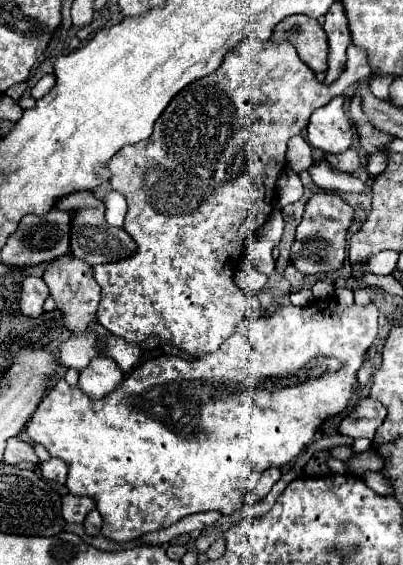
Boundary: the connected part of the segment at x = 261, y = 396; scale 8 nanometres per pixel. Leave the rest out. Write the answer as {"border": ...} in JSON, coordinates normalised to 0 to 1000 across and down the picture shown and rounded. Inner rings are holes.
{"border":[[[829,527],[806,531],[784,531],[767,542],[727,542],[727,538],[702,538],[687,542],[682,552],[663,556],[663,559],[643,559],[643,563],[603,563],[583,573],[578,591],[533,619],[519,627],[504,627],[484,637],[459,637],[449,630],[429,630],[429,627],[395,627],[385,634],[360,637],[355,644],[335,648],[295,680],[280,694],[270,694],[266,701],[256,701],[251,708],[221,708],[221,701],[196,687],[196,683],[176,683],[166,680],[156,669],[136,673],[132,687],[117,690],[112,704],[102,708],[97,722],[87,726],[87,733],[77,736],[72,750],[62,754],[67,768],[92,782],[107,786],[117,793],[117,800],[136,811],[151,811],[166,828],[171,828],[171,842],[166,842],[166,864],[171,874],[186,878],[231,878],[241,885],[241,903],[256,917],[256,935],[251,945],[285,956],[285,959],[315,959],[330,952],[350,952],[365,942],[385,942],[400,935],[414,935],[424,927],[434,927],[439,920],[449,920],[454,913],[484,910],[484,906],[553,906],[553,910],[578,910],[588,899],[603,896],[603,874],[618,871],[643,842],[653,839],[653,832],[672,828],[672,825],[707,825],[717,821],[727,811],[737,811],[777,779],[782,761],[792,761],[792,754],[846,733],[861,715],[871,712],[881,690],[891,690],[891,676],[886,676],[886,655],[896,651],[906,627],[916,619],[916,612],[931,605],[935,598],[935,542],[926,535],[916,535],[911,542],[891,542],[891,538],[871,538],[871,542],[851,542]],[[504,680],[524,680],[524,683],[548,683],[553,690],[538,701],[524,701],[509,715],[504,715]]]}

